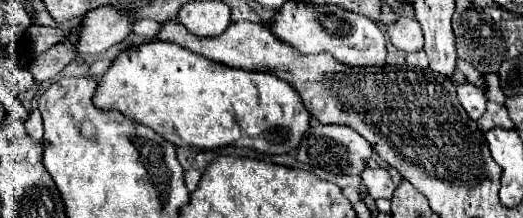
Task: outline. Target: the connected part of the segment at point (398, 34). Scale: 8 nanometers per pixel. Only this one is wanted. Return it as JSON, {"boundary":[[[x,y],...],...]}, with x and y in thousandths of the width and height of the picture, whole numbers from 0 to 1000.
{"boundary":[[[763,87],[759,106],[740,124],[740,161],[748,170],[748,197],[774,243],[809,225],[809,133],[801,124],[801,96]]]}

